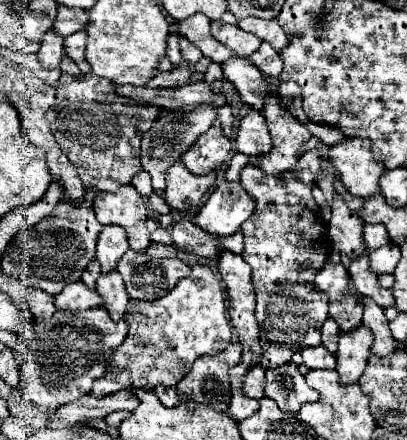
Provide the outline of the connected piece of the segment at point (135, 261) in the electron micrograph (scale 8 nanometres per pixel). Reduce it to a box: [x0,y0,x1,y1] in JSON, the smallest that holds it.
[118,250,190,300]

